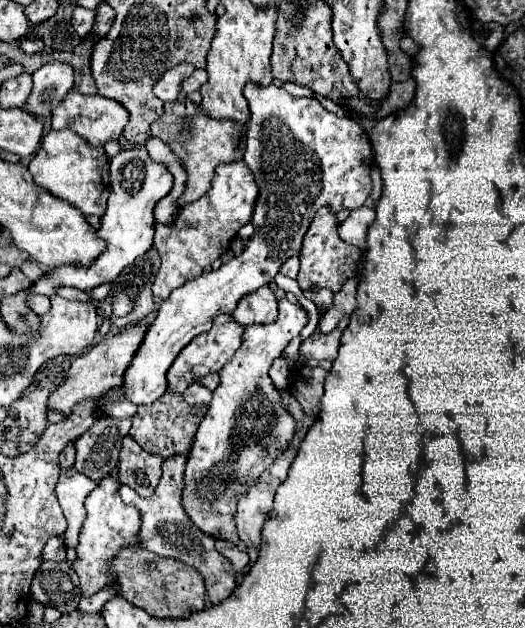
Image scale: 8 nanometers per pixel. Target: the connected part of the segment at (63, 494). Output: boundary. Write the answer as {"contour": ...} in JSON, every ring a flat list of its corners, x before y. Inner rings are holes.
{"contour":[[74,468,62,470,62,476,56,484,56,496,58,496,58,502,64,510,64,516,68,520,66,532,60,534,60,540,66,544,66,548,78,546,78,532,80,532,84,518,86,518,84,500,96,488,96,484,98,482,76,472]]}

